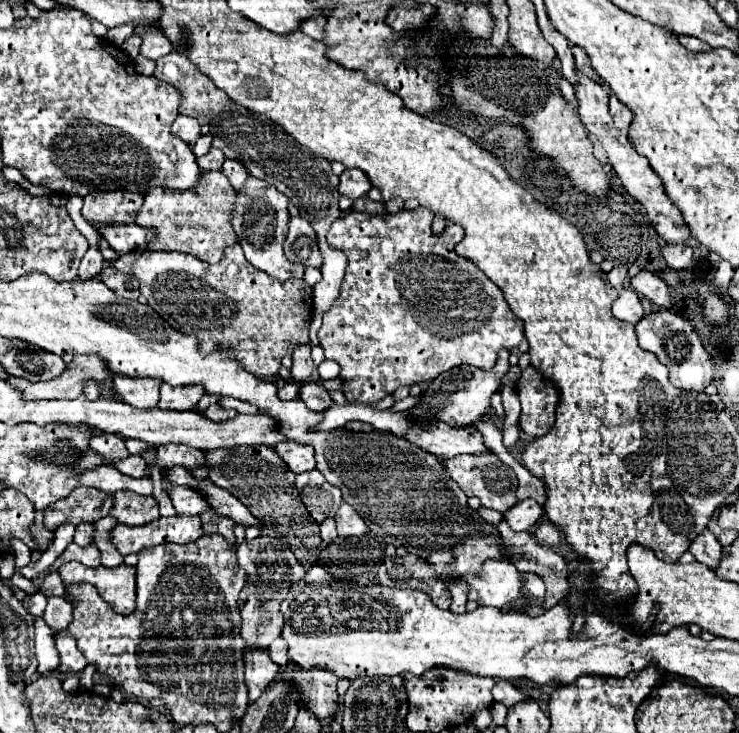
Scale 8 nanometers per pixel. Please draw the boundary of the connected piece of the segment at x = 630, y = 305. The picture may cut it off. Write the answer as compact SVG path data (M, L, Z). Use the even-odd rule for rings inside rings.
M621 289L617 301L613 303L613 315L627 323L637 323L643 319L643 305L633 289Z

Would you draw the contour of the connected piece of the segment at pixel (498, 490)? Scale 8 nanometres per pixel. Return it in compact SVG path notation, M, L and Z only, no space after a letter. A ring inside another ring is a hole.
M485 453L481 457L477 455L457 455L453 459L445 459L443 461L447 471L451 473L451 479L459 483L459 487L463 489L463 493L467 497L479 497L481 499L481 505L483 507L489 507L489 509L497 509L501 513L509 511L509 507L517 505L517 475L515 471L501 463L493 453Z

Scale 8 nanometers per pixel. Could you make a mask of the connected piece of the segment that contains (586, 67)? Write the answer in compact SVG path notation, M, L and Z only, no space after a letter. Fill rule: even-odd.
M571 47L573 49L573 55L575 55L575 65L577 65L577 69L581 71L581 73L585 73L585 75L589 75L589 79L595 81L596 83L604 84L604 81L597 75L595 71L593 71L593 67L591 67L591 63L589 63L589 57L585 55L585 51L581 49L581 47Z

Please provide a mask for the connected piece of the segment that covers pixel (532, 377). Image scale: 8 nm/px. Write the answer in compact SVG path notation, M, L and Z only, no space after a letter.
M531 365L523 371L517 383L517 395L521 399L521 415L519 424L527 435L537 438L545 435L555 421L553 407L557 401L553 397L557 391L549 387L541 373L537 373Z

